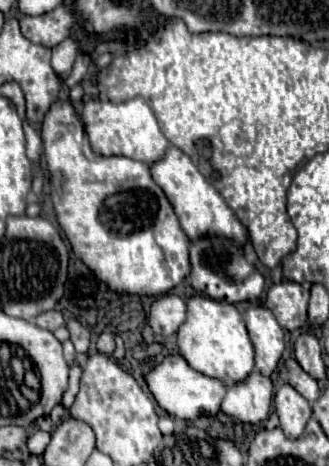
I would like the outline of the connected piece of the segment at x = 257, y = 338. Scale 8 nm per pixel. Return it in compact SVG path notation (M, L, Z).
M250 306L244 312L244 322L256 352L254 368L260 374L270 376L284 352L284 330L276 322L274 314L264 306Z

